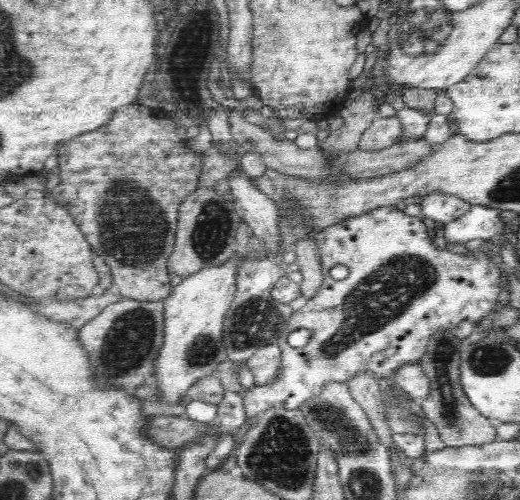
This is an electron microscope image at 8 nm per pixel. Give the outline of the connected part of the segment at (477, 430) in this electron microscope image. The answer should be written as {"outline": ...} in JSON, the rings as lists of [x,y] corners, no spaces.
{"outline":[[[444,330],[430,337],[426,353],[418,364],[429,378],[431,391],[426,400],[420,401],[424,416],[438,429],[440,438],[446,446],[464,448],[480,446],[498,439],[493,421],[478,412],[464,394],[461,384],[461,346],[462,339],[456,338],[455,330]]]}

